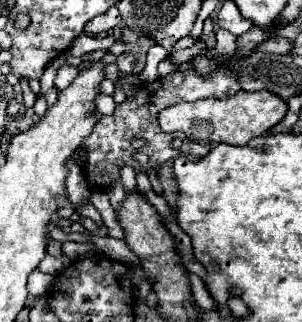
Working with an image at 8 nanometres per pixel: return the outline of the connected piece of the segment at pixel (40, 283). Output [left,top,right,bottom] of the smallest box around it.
[28,270,52,302]

